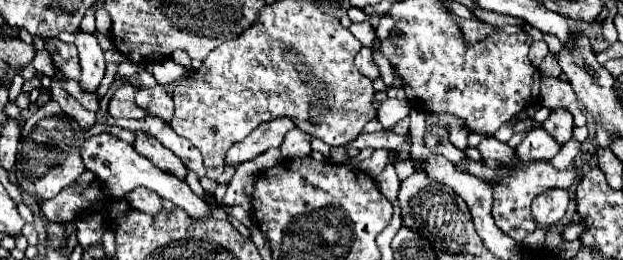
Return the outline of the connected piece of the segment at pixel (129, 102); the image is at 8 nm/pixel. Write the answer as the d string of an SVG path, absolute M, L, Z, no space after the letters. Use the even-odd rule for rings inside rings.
M120 86L108 100L108 114L112 118L144 118L148 112L140 110L134 102L132 86Z

